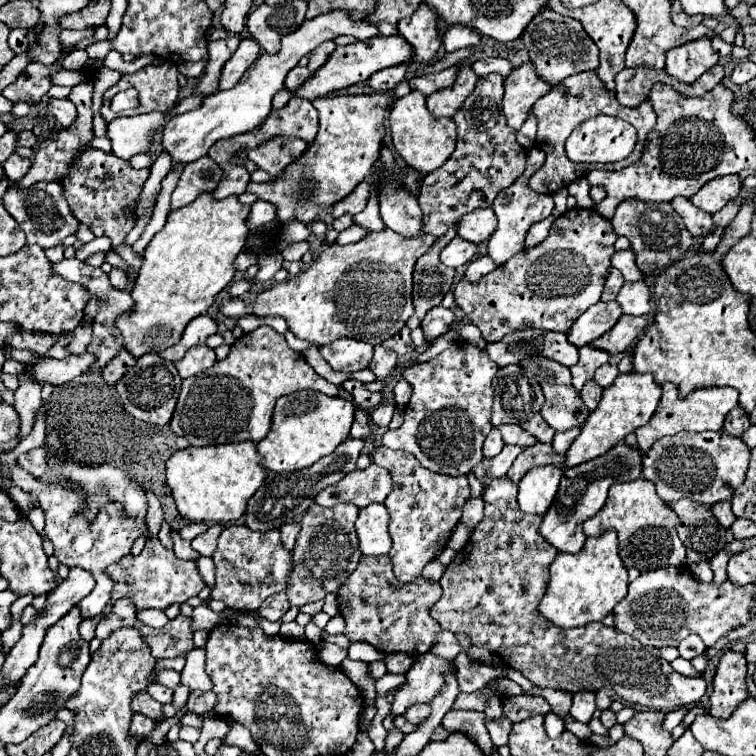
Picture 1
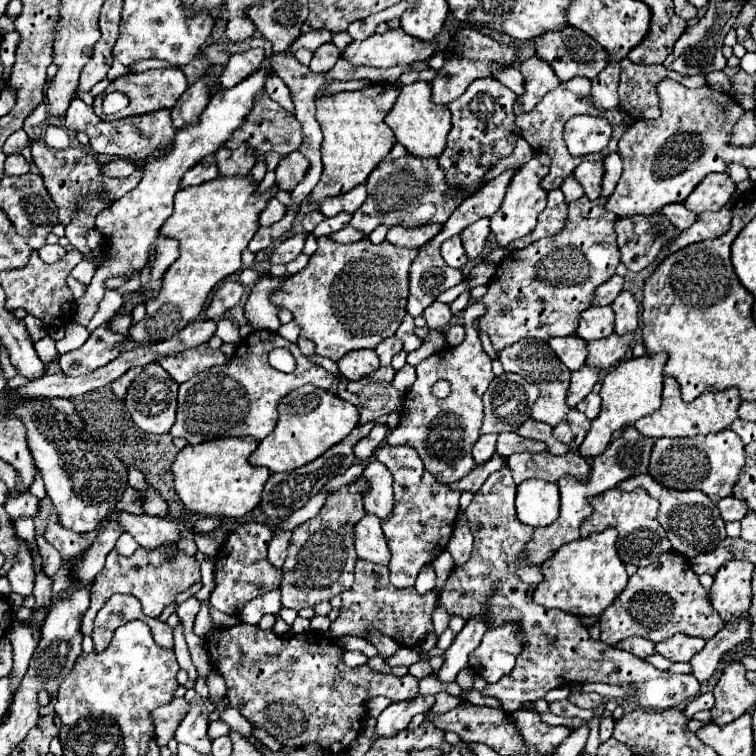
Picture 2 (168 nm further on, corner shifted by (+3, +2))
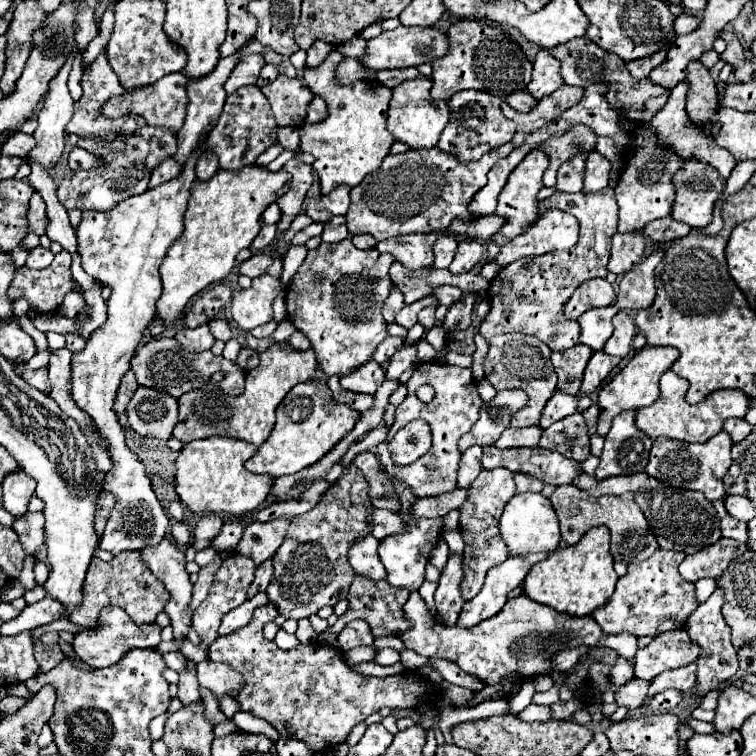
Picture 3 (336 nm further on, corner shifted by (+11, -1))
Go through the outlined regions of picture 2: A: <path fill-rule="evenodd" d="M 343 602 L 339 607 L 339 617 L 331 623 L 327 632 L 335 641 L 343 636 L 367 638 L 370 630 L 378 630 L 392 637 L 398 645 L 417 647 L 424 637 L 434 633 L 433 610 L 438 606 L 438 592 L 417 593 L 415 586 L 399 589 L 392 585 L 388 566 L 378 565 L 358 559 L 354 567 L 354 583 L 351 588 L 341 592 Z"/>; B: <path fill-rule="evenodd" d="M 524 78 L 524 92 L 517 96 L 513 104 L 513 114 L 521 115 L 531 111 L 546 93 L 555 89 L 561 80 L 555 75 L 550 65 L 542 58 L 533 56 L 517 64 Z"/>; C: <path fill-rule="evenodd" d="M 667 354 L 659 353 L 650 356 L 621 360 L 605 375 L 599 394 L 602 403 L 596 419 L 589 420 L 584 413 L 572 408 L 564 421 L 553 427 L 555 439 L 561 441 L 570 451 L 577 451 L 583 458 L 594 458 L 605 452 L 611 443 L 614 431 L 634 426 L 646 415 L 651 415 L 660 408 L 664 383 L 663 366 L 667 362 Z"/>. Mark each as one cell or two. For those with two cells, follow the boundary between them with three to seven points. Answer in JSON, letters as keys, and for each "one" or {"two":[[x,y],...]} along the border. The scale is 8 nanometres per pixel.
{"A":"one","B":"one","C":{"two":[[591,420],[588,430],[578,445],[577,450]]}}

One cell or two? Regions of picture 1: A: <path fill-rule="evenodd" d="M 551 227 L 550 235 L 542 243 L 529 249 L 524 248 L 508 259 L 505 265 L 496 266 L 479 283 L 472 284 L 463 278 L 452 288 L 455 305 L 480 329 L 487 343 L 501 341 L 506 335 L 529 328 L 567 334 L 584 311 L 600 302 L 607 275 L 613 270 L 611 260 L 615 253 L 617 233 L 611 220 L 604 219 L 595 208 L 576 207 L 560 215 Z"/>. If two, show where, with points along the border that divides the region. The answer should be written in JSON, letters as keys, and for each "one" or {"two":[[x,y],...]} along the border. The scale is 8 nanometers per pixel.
{"A":"one"}

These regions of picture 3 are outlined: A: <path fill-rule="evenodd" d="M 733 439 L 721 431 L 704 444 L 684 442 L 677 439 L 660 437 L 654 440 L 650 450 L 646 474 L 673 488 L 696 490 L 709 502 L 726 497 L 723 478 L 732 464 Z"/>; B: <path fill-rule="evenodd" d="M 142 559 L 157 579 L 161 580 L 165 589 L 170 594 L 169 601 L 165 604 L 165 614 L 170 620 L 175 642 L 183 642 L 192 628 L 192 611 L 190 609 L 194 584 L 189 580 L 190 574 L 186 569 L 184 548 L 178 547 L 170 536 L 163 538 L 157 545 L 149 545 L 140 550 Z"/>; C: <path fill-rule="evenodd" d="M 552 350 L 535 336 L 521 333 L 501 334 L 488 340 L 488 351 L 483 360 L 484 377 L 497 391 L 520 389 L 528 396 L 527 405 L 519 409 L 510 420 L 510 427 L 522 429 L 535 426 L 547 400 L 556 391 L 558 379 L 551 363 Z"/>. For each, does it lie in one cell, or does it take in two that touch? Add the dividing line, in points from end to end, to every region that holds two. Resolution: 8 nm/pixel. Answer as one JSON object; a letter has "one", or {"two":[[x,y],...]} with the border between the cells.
{"A":"one","B":"one","C":"one"}

